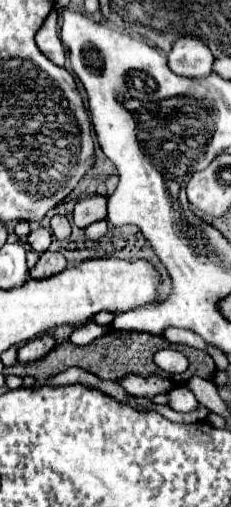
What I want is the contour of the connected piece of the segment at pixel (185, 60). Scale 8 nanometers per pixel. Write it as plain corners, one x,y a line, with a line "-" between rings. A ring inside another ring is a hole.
180,38
168,54
168,66
184,78
204,78
212,74
214,56
208,46
196,38

